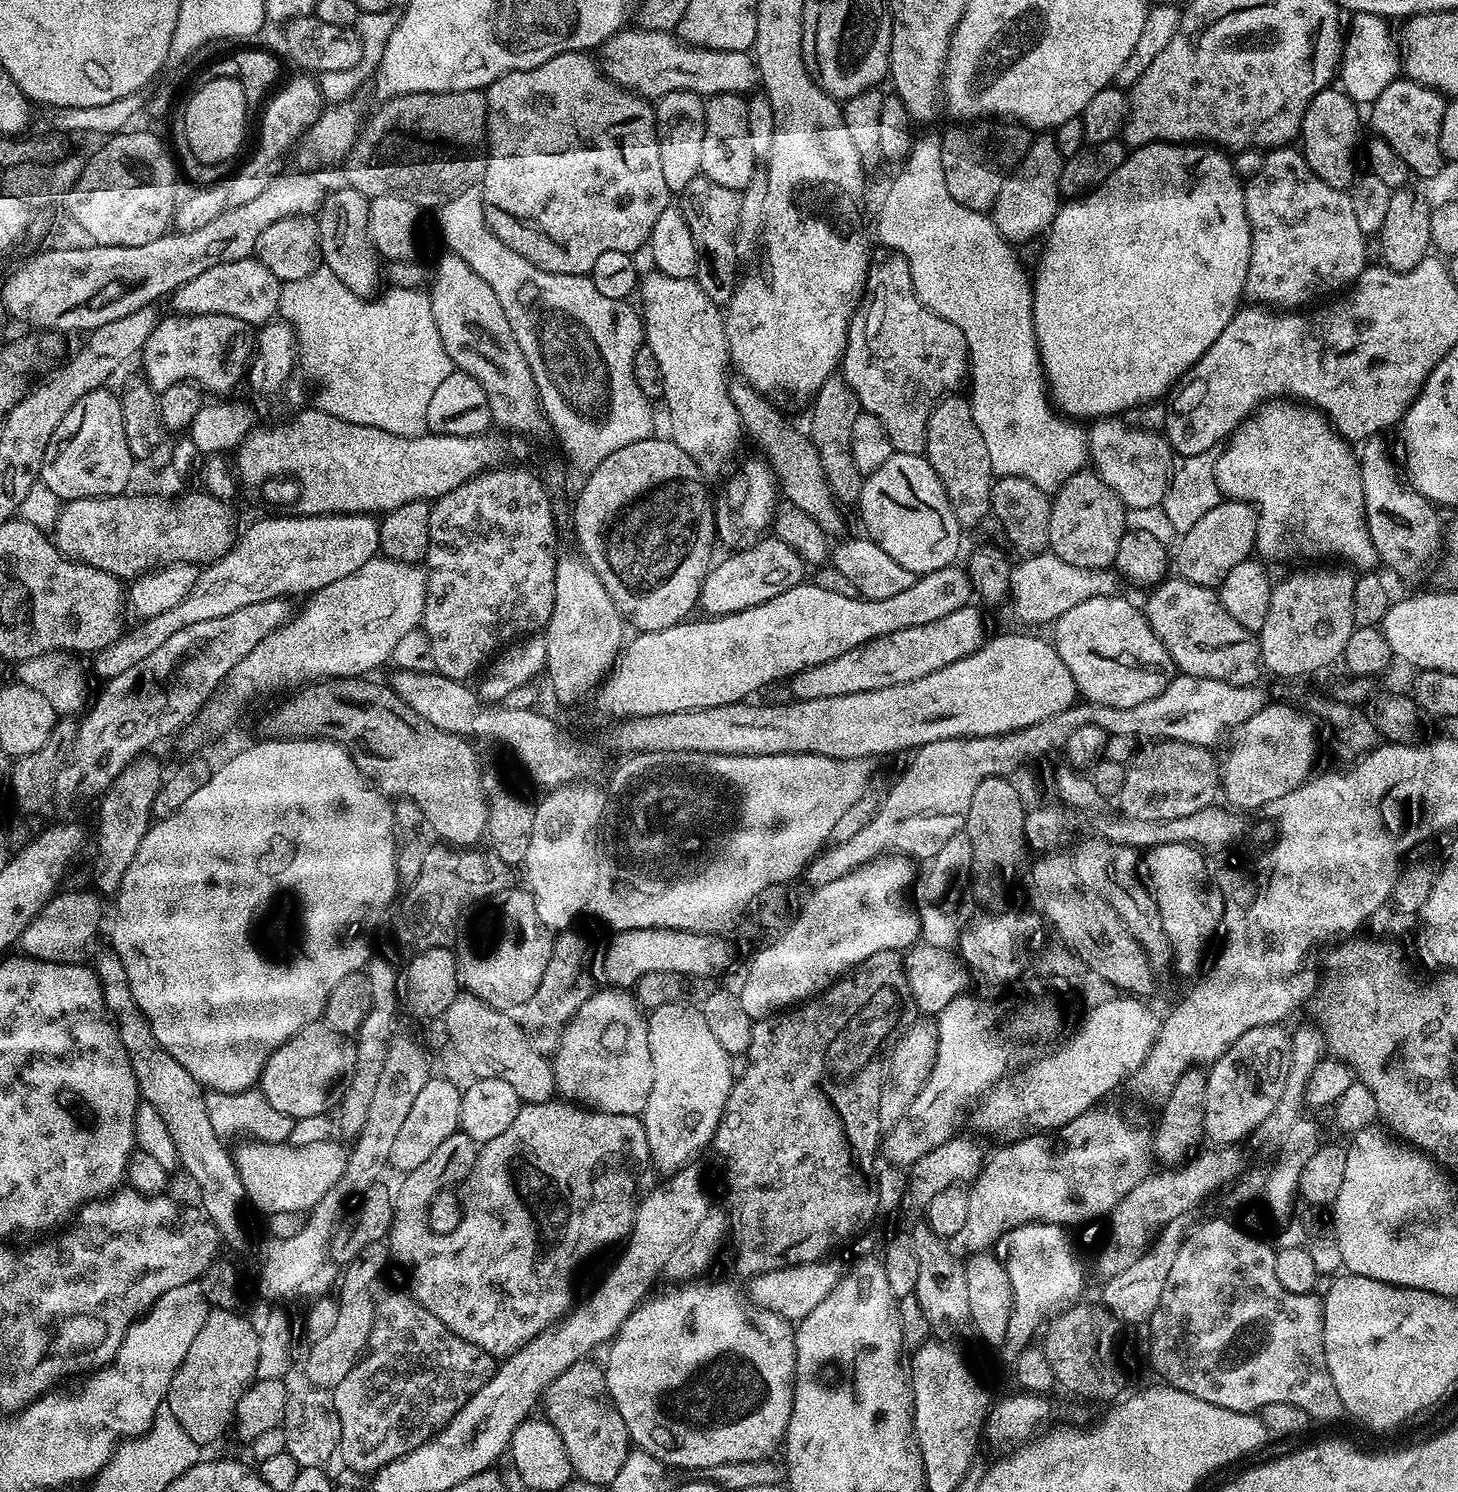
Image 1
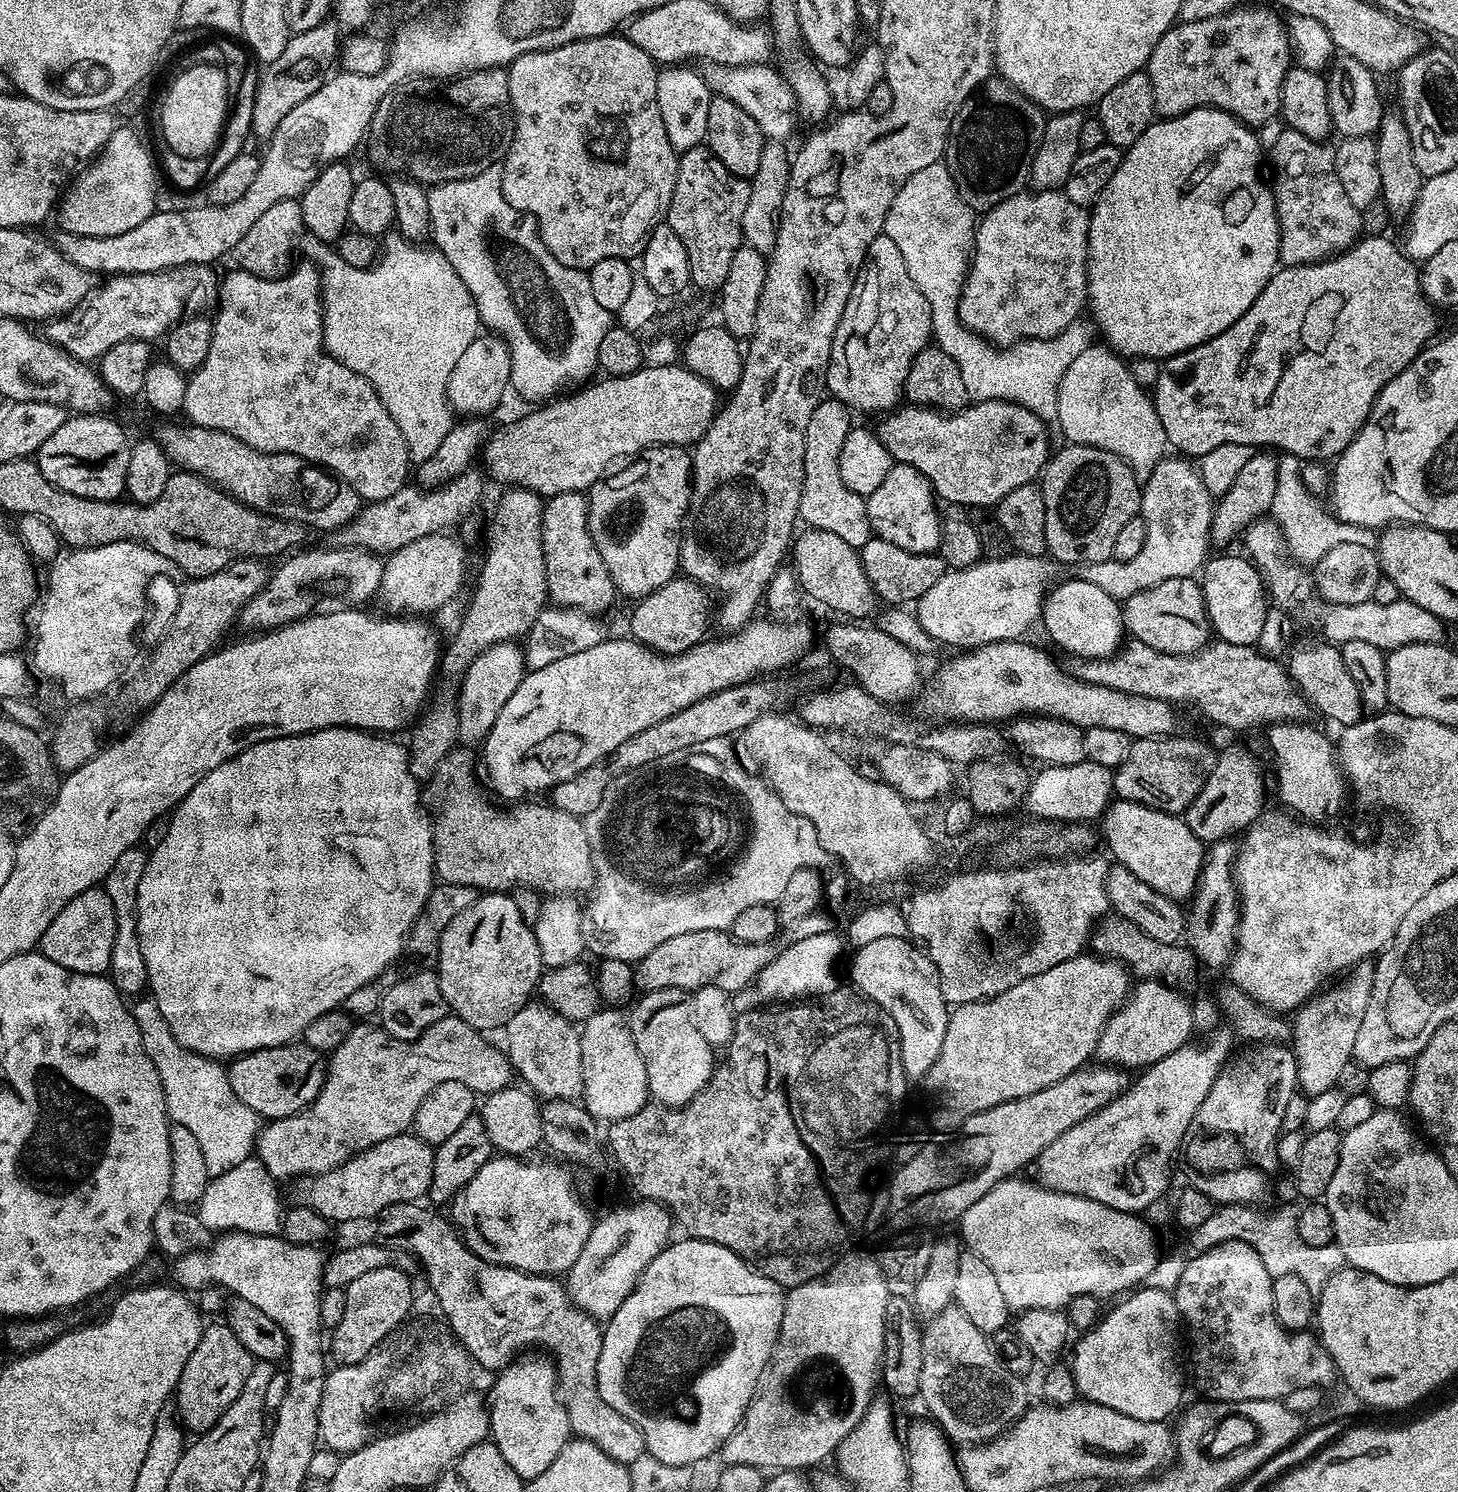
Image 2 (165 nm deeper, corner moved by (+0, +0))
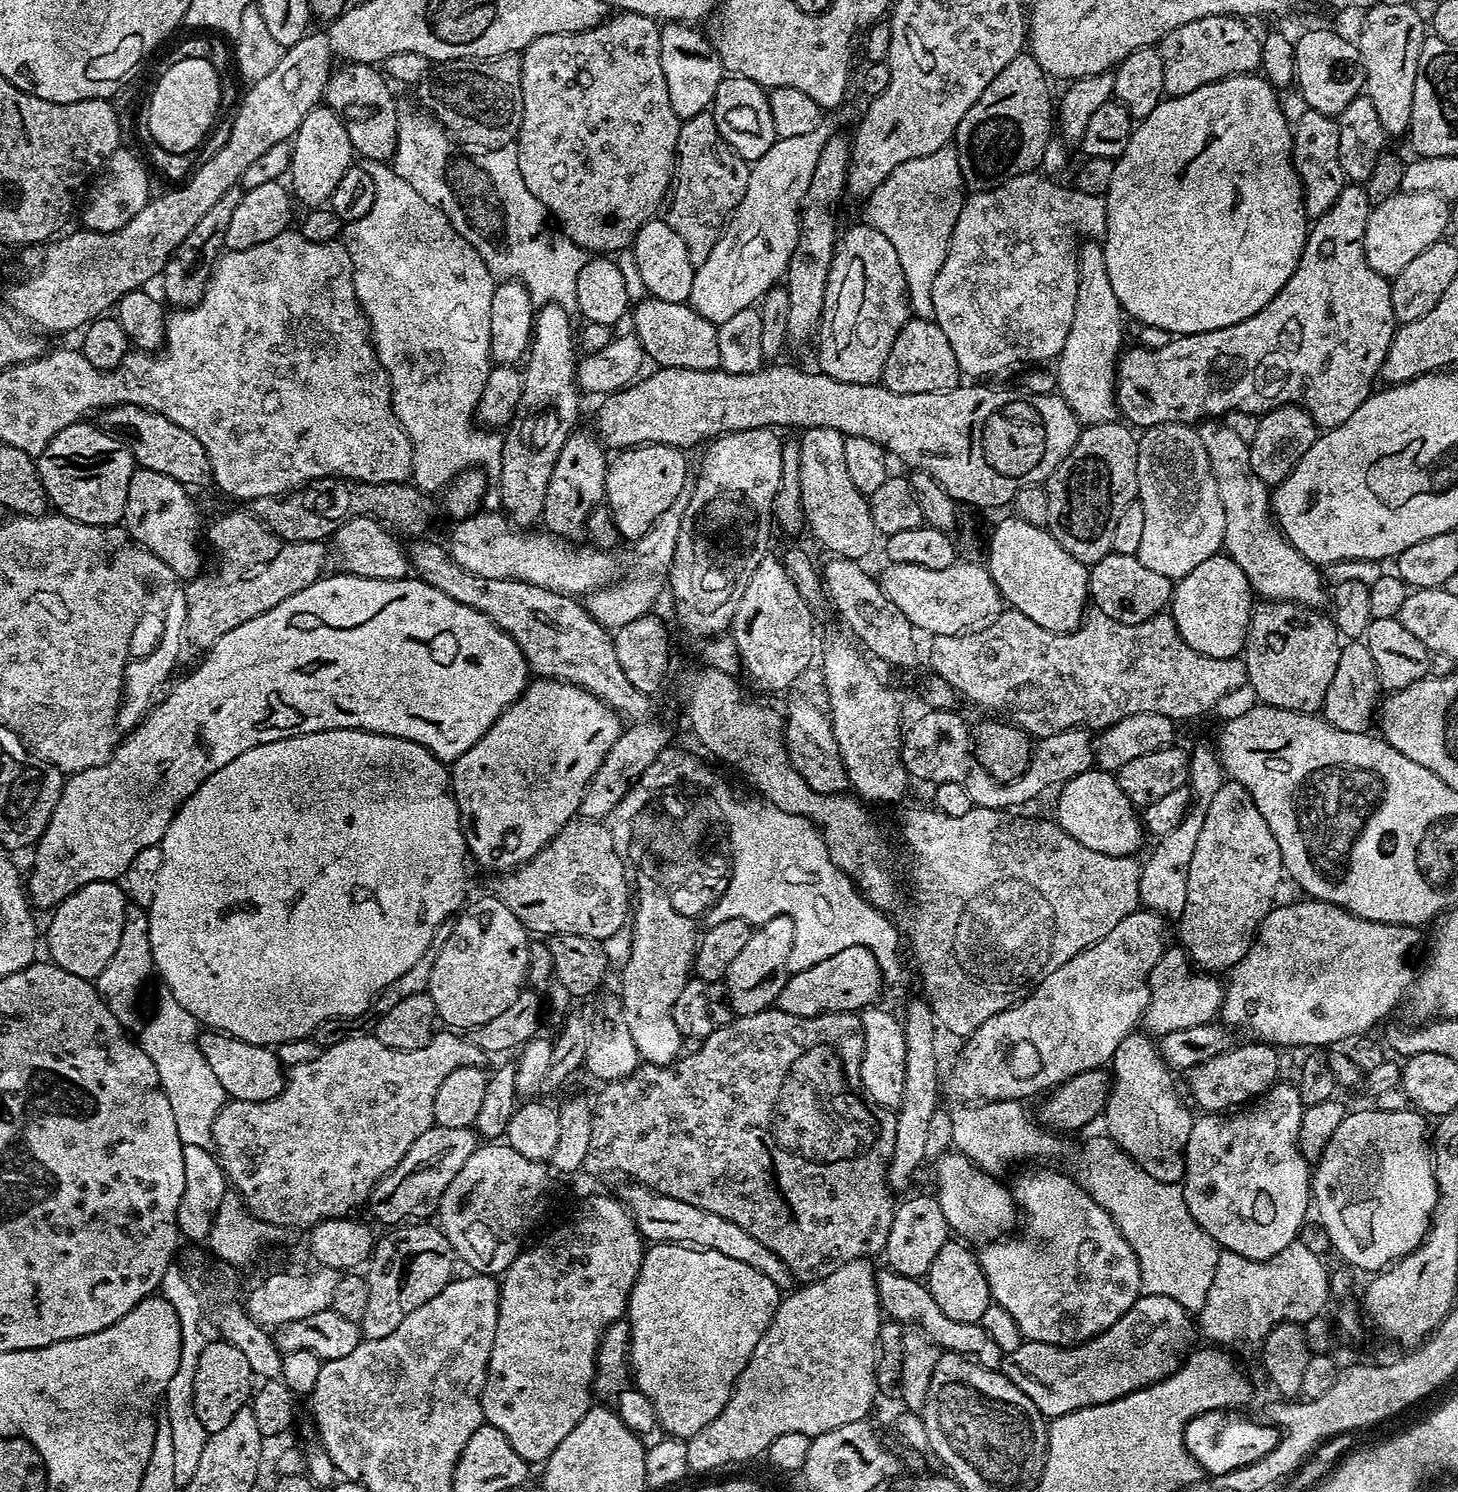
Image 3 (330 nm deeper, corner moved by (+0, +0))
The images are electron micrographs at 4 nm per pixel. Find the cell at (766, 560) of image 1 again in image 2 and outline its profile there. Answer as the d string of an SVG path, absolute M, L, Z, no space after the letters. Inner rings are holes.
M677 578L666 582L666 586L654 590L637 603L640 605L632 612L631 639L664 656L676 656L680 652L690 650L709 635L708 620L710 624L714 608L713 605L711 608L710 605L704 604L704 595L704 585L697 584L695 580Z

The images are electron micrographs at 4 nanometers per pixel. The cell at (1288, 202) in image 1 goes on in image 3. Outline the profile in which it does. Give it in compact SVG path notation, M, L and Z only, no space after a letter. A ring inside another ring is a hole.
M1304 110L1292 129L1292 161L1304 192L1304 210L1309 217L1326 214L1330 206L1344 189L1346 177L1342 162L1338 158L1338 120L1337 117Z

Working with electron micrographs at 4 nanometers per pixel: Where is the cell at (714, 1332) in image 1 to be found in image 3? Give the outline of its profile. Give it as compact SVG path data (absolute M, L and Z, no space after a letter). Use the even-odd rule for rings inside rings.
M656 1242L645 1251L638 1278L628 1294L626 1319L632 1339L628 1347L630 1376L652 1403L655 1423L669 1437L687 1442L722 1414L736 1379L746 1362L750 1362L758 1338L766 1334L766 1326L770 1326L781 1299L781 1289L766 1274L754 1270L754 1266L746 1266L746 1262L726 1258L718 1250Z

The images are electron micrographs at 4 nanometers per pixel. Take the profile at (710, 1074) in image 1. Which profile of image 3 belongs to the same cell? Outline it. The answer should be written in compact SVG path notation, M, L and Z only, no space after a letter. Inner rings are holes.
M644 888L644 896L635 893L634 915L630 920L632 950L622 968L624 981L618 993L634 1046L641 1061L649 1064L670 1064L681 1055L682 1037L678 1026L674 1026L672 1011L682 986L693 975L698 943L696 924L679 912L672 912L669 901L660 892L652 892L652 888Z

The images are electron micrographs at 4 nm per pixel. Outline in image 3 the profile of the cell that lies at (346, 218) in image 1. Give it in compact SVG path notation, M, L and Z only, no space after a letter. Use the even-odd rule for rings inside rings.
M317 106L302 118L296 135L291 141L292 167L290 169L290 192L297 205L305 204L305 209L325 207L331 201L342 174L353 167L354 153L350 134L338 113L327 106Z

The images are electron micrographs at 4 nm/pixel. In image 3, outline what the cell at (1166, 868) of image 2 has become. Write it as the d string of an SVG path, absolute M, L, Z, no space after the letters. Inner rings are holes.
M1093 766L1087 772L1070 777L1059 789L1054 819L1066 834L1070 834L1082 846L1098 850L1098 854L1107 856L1136 856L1144 844L1146 829L1142 823L1137 805L1122 794L1115 775L1111 771L1100 771Z

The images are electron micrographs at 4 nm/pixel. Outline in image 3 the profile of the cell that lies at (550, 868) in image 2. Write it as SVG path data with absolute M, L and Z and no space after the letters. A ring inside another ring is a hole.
M576 818L572 823L566 825L554 839L544 847L541 852L534 854L534 858L530 858L526 863L520 865L519 868L507 873L500 874L495 877L496 880L492 884L491 891L496 899L501 900L510 910L510 914L514 914L514 918L518 918L518 922L522 922L529 933L539 934L544 938L553 936L561 936L562 934L578 934L579 936L589 936L591 940L603 942L606 938L610 938L614 934L625 931L626 925L630 920L630 876L626 871L626 860L618 854L618 850L614 850L614 838L612 833L607 829L604 822L597 822L595 819Z

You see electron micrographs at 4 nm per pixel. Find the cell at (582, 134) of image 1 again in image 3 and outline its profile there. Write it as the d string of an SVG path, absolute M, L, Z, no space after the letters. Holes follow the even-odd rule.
M617 11L597 28L570 34L550 34L538 38L530 42L530 46L525 48L520 56L522 122L514 147L518 154L518 170L522 170L522 182L526 182L526 190L530 190L530 194L534 194L534 198L538 198L542 206L546 206L548 215L558 225L559 231L567 234L578 247L589 254L616 254L620 249L627 249L642 225L657 215L656 207L660 203L660 207L665 203L670 192L682 121L678 114L674 114L674 106L670 106L670 93L666 91L666 74L662 74L660 30L661 25L649 16L637 12Z

